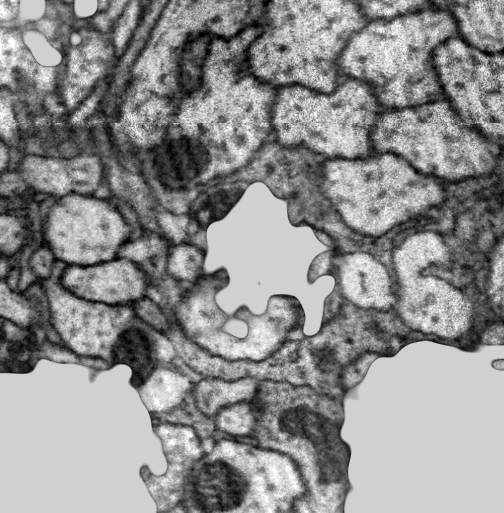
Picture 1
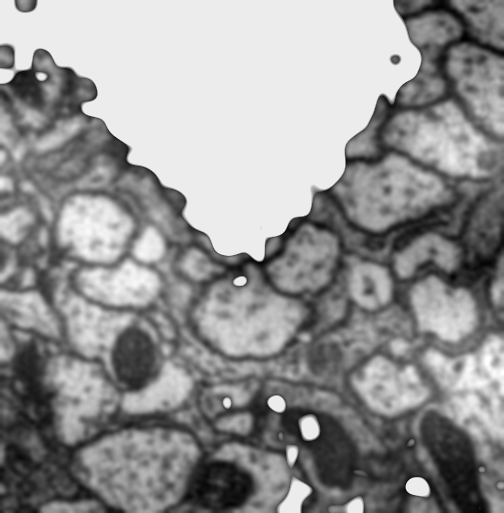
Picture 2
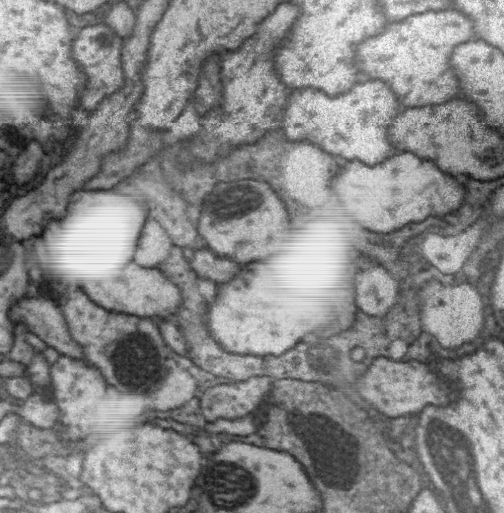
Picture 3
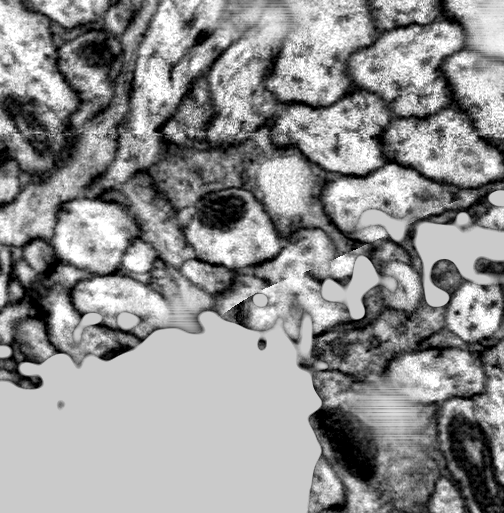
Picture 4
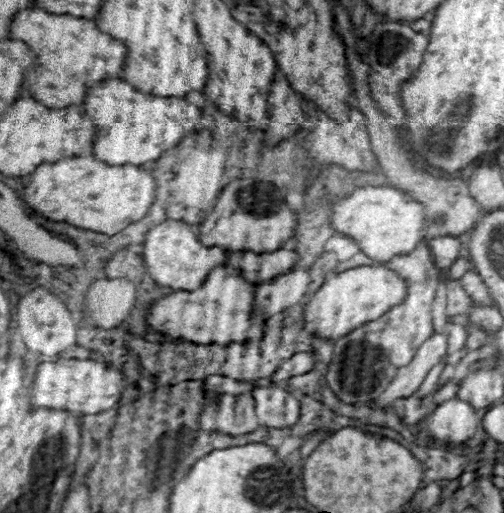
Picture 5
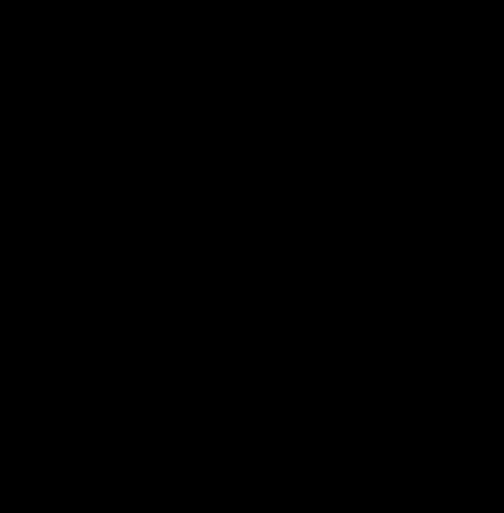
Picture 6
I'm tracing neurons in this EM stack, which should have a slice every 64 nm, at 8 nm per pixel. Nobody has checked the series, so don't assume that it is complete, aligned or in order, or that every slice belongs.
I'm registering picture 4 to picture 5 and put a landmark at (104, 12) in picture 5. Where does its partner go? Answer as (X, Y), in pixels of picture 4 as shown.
(381, 23)

